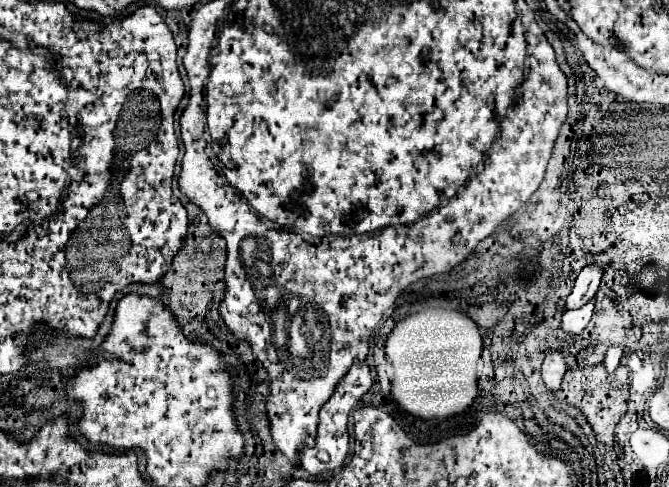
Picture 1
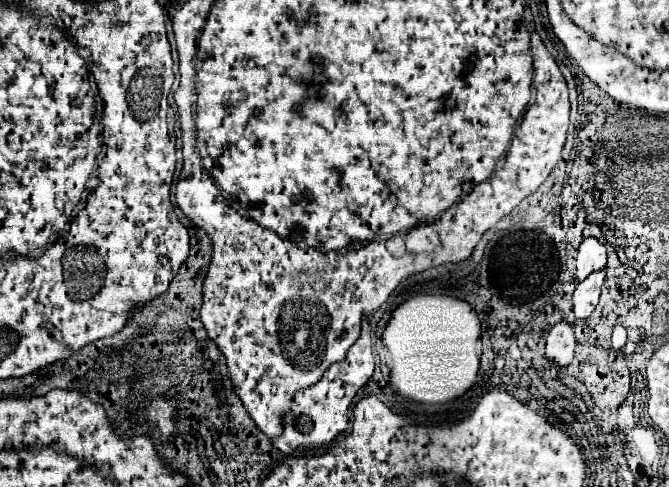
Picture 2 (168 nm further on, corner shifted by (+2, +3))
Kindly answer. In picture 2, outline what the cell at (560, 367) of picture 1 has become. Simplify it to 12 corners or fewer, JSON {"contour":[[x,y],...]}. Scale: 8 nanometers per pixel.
{"contour":[[561,321],[547,335],[545,355],[567,367],[577,339],[573,325]]}

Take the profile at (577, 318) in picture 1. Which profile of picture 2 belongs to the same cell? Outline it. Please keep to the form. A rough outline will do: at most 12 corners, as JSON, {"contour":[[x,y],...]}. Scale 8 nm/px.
{"contour":[[605,269],[581,281],[573,293],[577,319],[587,319],[597,307]]}

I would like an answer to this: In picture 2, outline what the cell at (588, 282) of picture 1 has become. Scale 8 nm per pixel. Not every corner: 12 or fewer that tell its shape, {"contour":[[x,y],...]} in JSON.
{"contour":[[595,237],[577,249],[577,279],[605,269],[607,251]]}

